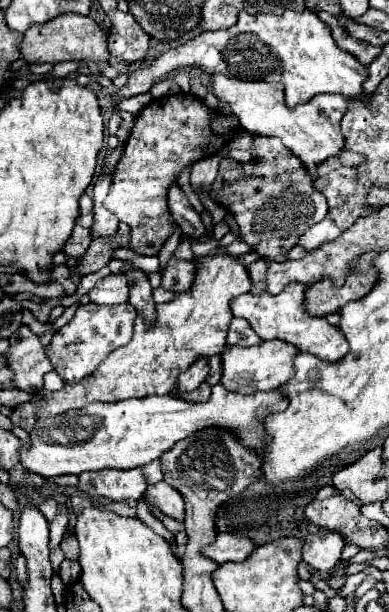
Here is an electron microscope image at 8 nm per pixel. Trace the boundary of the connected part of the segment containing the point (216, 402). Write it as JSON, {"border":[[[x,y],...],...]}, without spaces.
{"border":[[[214,385],[212,397],[206,403],[186,403],[176,395],[150,395],[144,399],[126,399],[116,403],[90,403],[82,409],[66,411],[56,417],[42,419],[30,433],[30,443],[22,445],[20,451],[20,463],[26,471],[32,471],[36,475],[58,477],[58,475],[80,475],[84,471],[98,471],[98,469],[132,469],[142,467],[150,463],[152,459],[158,459],[164,451],[168,451],[178,439],[184,439],[186,435],[192,435],[194,431],[200,431],[202,427],[226,427],[234,431],[250,449],[262,451],[262,423],[260,419],[268,413],[286,409],[288,401],[282,393],[270,391],[270,393],[254,393],[254,395],[240,395],[230,393],[222,385]]]}

